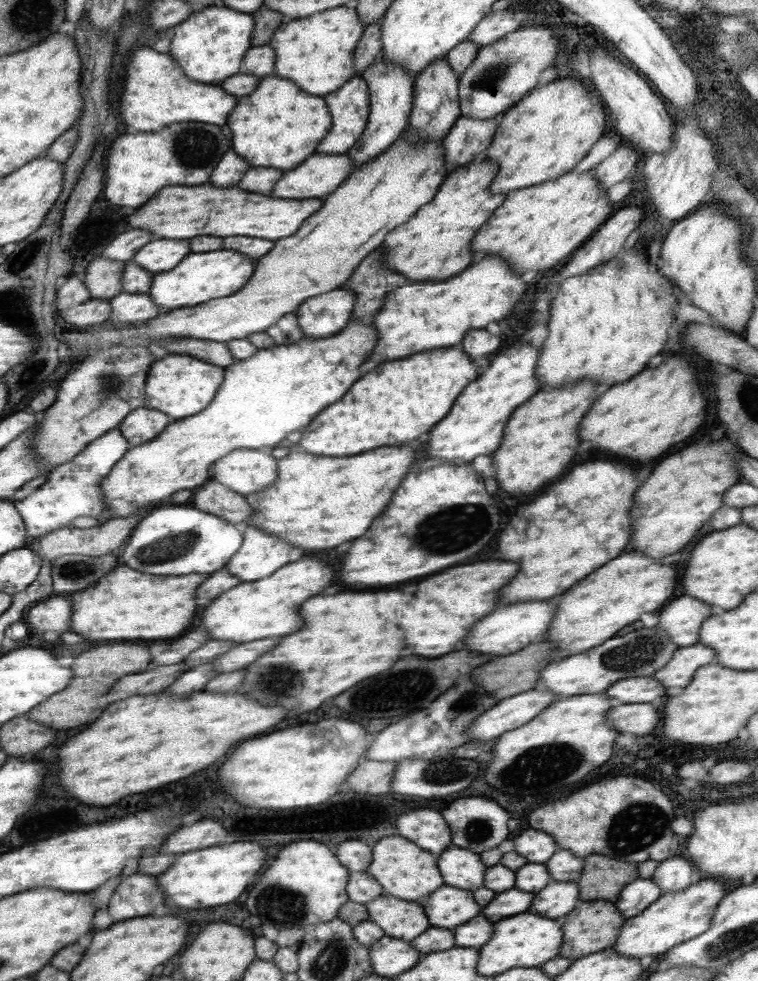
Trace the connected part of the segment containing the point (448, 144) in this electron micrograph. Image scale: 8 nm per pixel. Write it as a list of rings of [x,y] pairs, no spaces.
[[[461,114],[443,138],[448,172],[482,157],[490,146],[496,129],[495,117],[480,120]]]

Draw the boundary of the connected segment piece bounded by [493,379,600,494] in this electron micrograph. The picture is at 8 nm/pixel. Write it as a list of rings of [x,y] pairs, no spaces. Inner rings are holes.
[[[584,379],[578,384],[552,388],[538,392],[522,408],[518,408],[504,427],[500,446],[493,452],[496,462],[496,480],[500,488],[510,494],[528,494],[552,480],[562,478],[560,474],[568,468],[578,450],[578,426],[592,402],[598,398],[597,380]],[[592,400],[592,402],[590,402]]]

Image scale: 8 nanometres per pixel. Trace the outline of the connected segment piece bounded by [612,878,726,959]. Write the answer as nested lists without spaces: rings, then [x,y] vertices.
[[[702,878],[678,892],[662,893],[646,910],[625,920],[612,949],[621,955],[640,959],[657,956],[687,940],[700,936],[711,925],[718,903],[726,896],[722,880]]]

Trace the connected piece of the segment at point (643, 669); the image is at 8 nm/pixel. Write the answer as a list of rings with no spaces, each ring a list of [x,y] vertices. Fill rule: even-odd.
[[[656,627],[640,628],[636,632],[629,632],[623,636],[609,638],[606,642],[594,648],[586,649],[586,652],[573,654],[560,660],[552,660],[550,664],[546,665],[546,668],[540,671],[539,688],[552,691],[560,697],[606,692],[614,683],[629,676],[652,677],[657,670],[664,668],[668,664],[668,660],[672,658],[672,654],[678,649],[679,646],[668,636],[666,631],[661,631]]]

